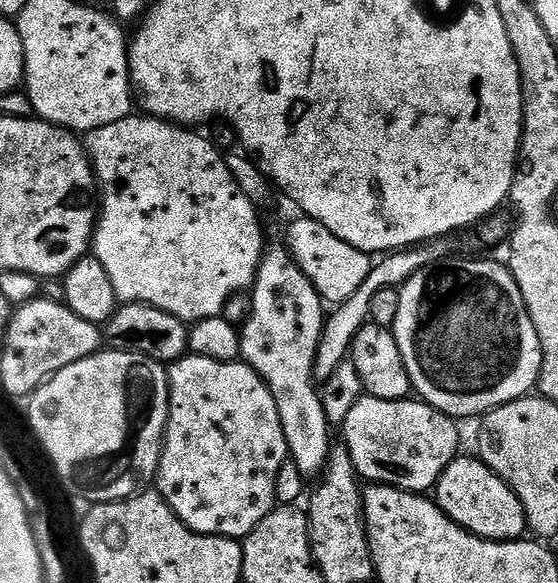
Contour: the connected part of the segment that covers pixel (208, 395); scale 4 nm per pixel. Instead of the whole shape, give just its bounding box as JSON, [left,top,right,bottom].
[154,355,288,539]

